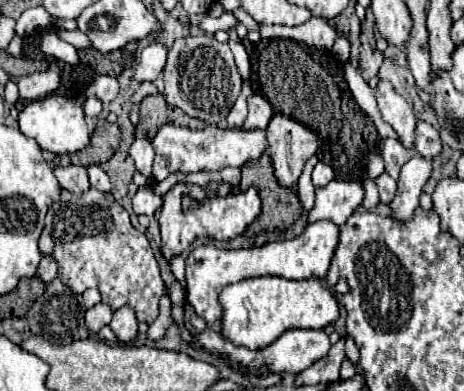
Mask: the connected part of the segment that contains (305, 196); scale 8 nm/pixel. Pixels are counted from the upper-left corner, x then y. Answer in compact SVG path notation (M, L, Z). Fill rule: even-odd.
M317 155L312 156L305 164L303 172L297 183L297 191L301 202L303 202L303 208L309 212L313 208L313 202L315 202L315 187L312 184L311 174L315 164L318 162Z

